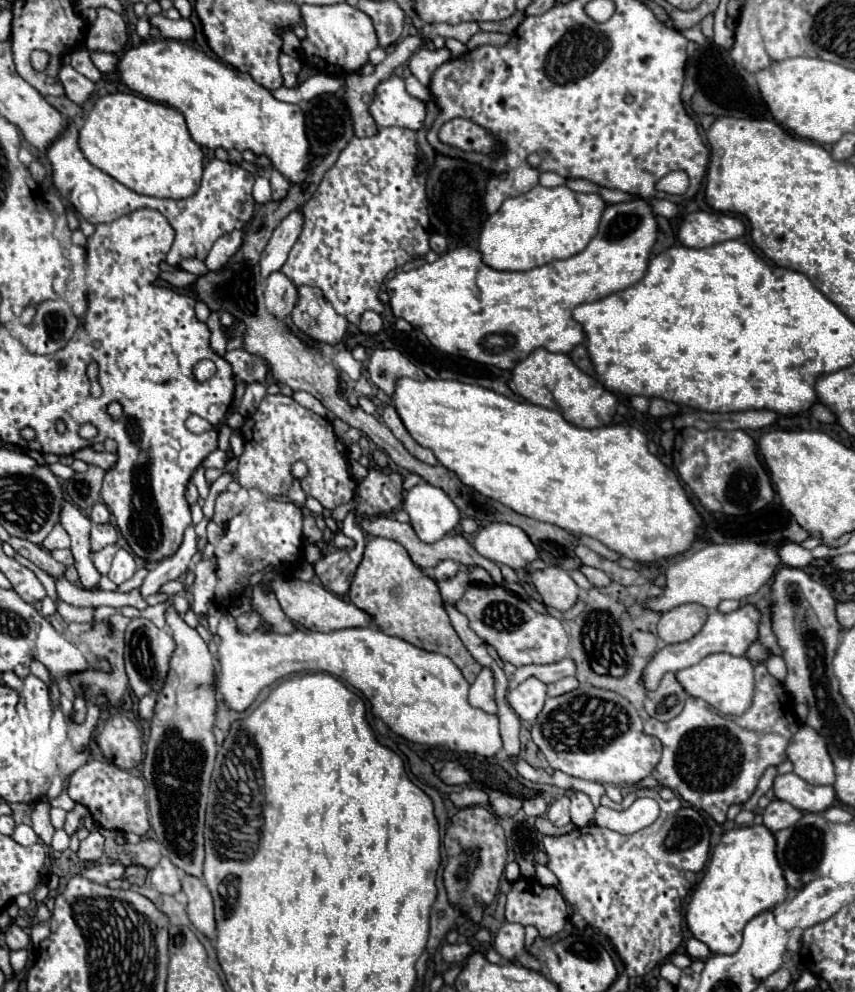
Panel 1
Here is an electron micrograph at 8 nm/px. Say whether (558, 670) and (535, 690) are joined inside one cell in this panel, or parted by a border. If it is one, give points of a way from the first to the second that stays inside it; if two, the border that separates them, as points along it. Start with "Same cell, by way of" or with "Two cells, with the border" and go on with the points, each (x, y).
Two cells, with the border (508, 690), (515, 689), (517, 685), (520, 685), (529, 677), (539, 678), (543, 683), (548, 684)

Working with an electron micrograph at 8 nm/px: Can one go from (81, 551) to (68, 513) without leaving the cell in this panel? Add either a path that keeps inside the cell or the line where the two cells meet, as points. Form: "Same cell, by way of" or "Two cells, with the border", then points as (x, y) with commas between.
Same cell, by way of (83, 546)

